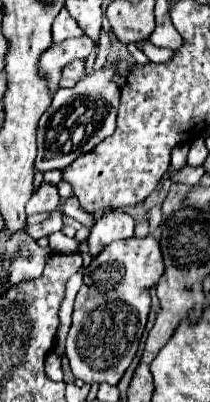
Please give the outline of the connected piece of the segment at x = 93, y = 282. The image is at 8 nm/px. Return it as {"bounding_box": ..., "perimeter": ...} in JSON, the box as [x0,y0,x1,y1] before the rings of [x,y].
{"bounding_box":[66,236,162,386],"perimeter":[[[154,236],[146,238],[126,238],[108,244],[98,256],[92,258],[90,266],[84,270],[84,282],[76,294],[74,312],[72,312],[72,326],[66,338],[66,356],[70,360],[70,368],[76,380],[84,380],[86,384],[112,384],[116,386],[118,380],[124,376],[126,368],[132,364],[140,338],[146,326],[146,318],[150,312],[150,288],[160,280],[162,266],[162,252]]]}

